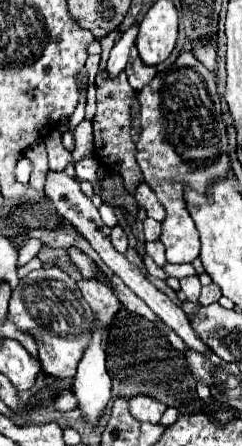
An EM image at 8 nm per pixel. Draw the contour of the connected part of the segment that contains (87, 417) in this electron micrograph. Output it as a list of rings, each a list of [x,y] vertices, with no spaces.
[[[101,327],[93,331],[91,343],[73,377],[73,395],[79,399],[79,411],[85,423],[97,425],[107,401],[111,399],[111,377],[105,369],[105,351],[101,345]]]

